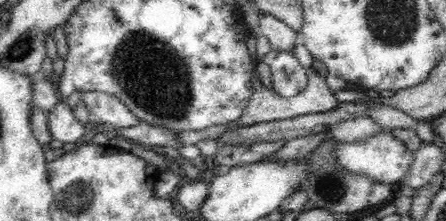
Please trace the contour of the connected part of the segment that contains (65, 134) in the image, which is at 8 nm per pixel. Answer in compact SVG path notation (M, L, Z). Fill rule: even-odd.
M58 103L52 111L47 112L48 128L53 140L78 143L80 137L87 133L94 123L84 124L74 116L73 108L66 103Z

